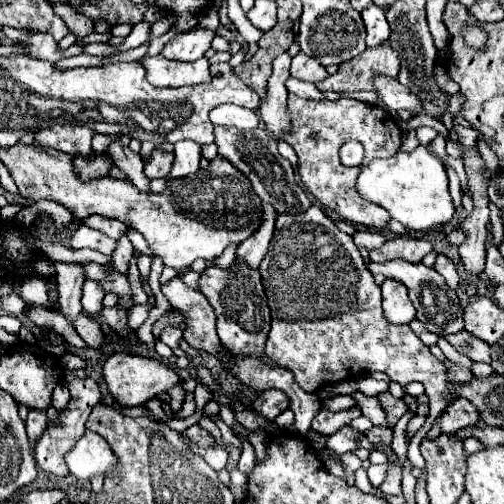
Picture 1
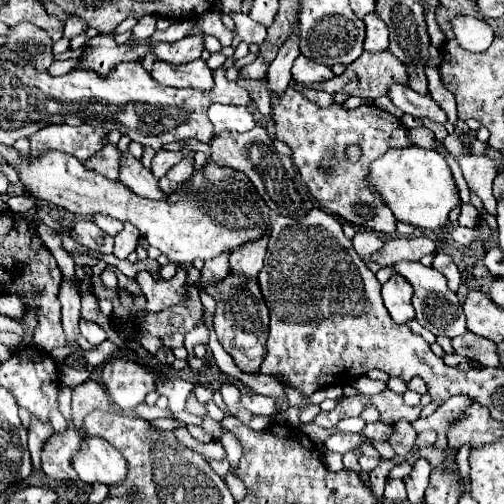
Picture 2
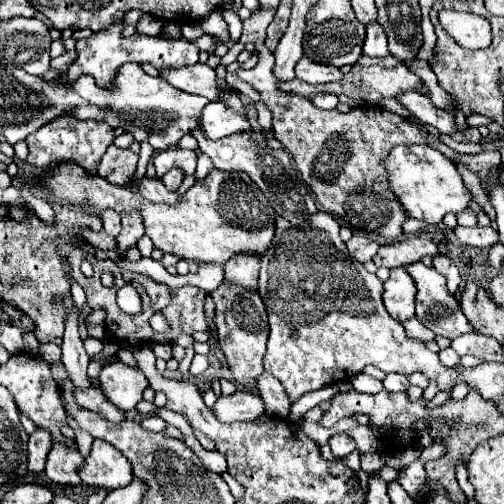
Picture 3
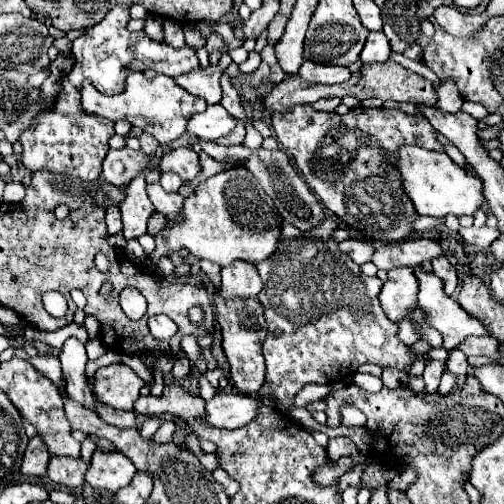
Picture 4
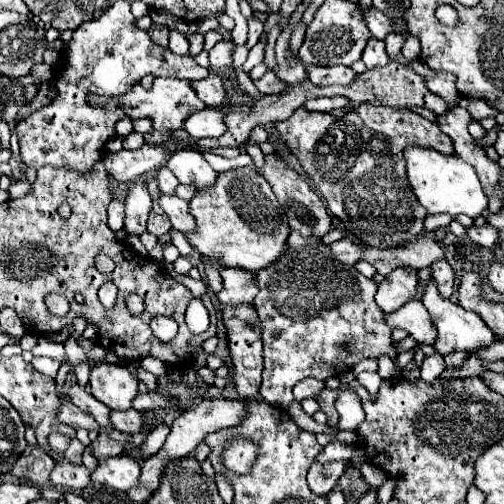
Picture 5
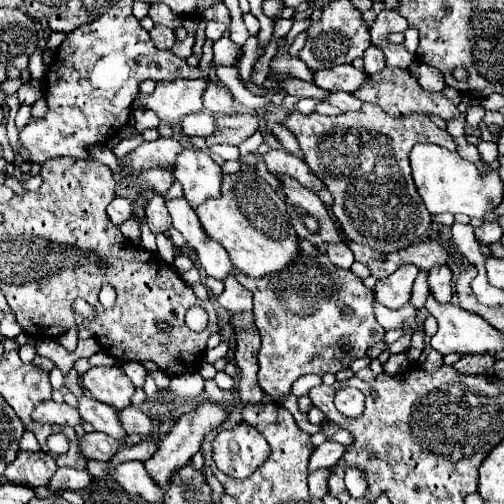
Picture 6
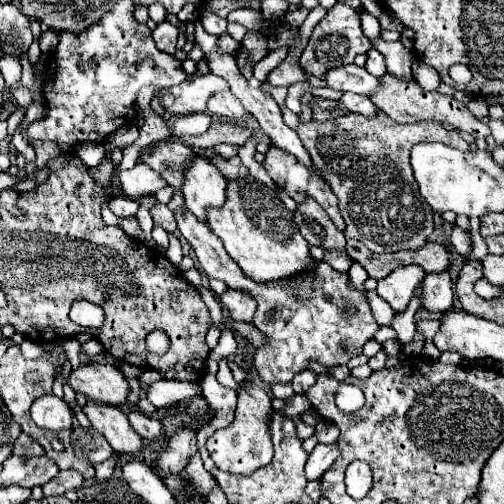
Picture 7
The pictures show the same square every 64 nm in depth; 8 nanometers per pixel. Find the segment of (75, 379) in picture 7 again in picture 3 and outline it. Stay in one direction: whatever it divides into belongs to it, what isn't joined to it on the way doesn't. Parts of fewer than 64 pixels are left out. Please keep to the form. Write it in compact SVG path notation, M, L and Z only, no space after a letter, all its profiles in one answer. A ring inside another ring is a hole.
M120 360L108 362L100 372L102 392L122 412L134 410L148 386L148 378L142 370L132 368Z

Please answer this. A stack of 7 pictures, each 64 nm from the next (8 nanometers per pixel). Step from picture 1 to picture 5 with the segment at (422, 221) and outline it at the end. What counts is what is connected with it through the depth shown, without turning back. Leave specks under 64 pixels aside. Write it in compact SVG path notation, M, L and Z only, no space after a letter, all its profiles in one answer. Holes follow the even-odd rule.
M408 146L404 150L404 158L412 192L428 214L450 214L452 218L456 218L458 214L466 214L476 218L488 208L488 196L484 194L476 172L458 156L446 156L432 148Z

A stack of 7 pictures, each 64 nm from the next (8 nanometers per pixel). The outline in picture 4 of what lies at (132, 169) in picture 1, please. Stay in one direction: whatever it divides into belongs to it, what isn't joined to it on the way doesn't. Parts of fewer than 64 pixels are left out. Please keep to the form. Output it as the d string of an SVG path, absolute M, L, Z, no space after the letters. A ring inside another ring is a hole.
M158 182L146 184L146 192L148 192L148 198L150 198L154 210L158 210L160 214L164 214L168 218L170 216L178 218L180 216L180 206L182 206L182 200L184 200L180 196L180 192L174 192L174 194L164 192L164 188Z

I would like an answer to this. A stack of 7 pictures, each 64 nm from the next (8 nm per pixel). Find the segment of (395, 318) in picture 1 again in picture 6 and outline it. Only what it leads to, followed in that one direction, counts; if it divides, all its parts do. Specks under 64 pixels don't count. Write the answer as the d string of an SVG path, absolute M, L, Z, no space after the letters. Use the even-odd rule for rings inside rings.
M408 264L408 266L400 266L388 278L378 280L374 288L376 302L380 302L382 306L390 310L402 308L412 296L412 284L416 280L416 274L418 274L418 268Z

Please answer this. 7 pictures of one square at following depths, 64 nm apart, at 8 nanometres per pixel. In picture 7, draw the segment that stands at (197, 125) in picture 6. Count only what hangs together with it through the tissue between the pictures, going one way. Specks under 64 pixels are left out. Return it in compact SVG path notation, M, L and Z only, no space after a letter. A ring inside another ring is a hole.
M186 114L178 116L174 124L174 132L178 136L188 136L188 134L204 134L210 128L212 118L208 114Z

